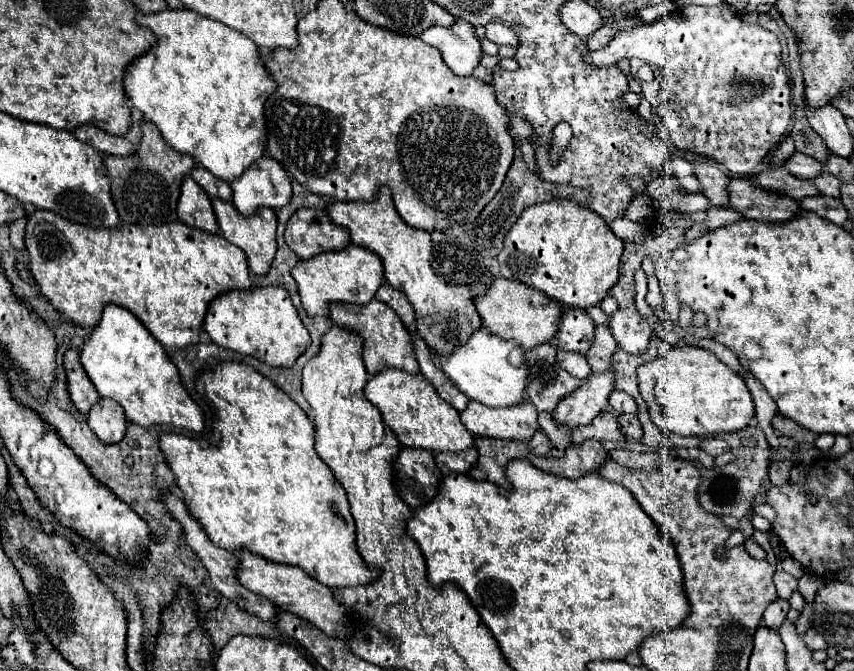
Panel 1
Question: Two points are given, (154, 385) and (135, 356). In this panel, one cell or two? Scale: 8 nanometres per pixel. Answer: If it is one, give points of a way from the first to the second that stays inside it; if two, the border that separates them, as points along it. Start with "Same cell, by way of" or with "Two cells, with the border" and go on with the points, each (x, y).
Same cell, by way of (140, 358)

